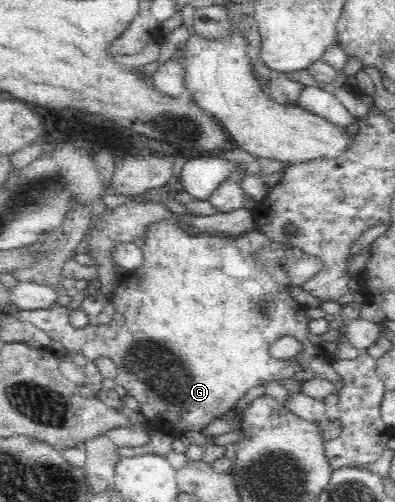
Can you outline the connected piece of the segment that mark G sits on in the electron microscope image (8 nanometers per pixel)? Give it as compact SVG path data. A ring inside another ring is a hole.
M175 218L163 219L148 224L146 227L148 229L145 238L143 238L144 245L142 248L143 264L138 269L121 276L119 286L107 297L114 311L108 312L105 318L99 320L93 326L76 330L69 324L68 311L53 306L49 309L19 310L18 319L32 323L44 332L47 340L59 341L67 350L83 354L89 362L93 362L96 357L109 357L109 359L112 359L116 365L117 375L114 379L116 385L121 385L128 391L128 395L132 395L133 403L139 404L142 415L152 427L174 437L178 437L185 431L205 430L206 425L209 425L215 417L223 415L225 411L229 411L231 407L234 407L237 401L247 393L247 389L251 389L255 385L263 385L268 381L273 381L273 379L280 381L289 377L294 377L299 382L313 379L313 377L320 377L330 382L339 379L340 375L331 365L331 355L325 352L321 345L313 345L307 340L309 317L305 314L305 307L287 292L287 286L302 286L313 279L325 267L321 259L305 254L303 250L297 247L293 248L286 241L283 241L283 243L273 242L257 230L249 231L239 238L231 238L217 232L189 231L183 228ZM287 335L295 337L301 343L302 351L297 356L291 357L291 359L271 357L269 354L270 346L279 337Z

